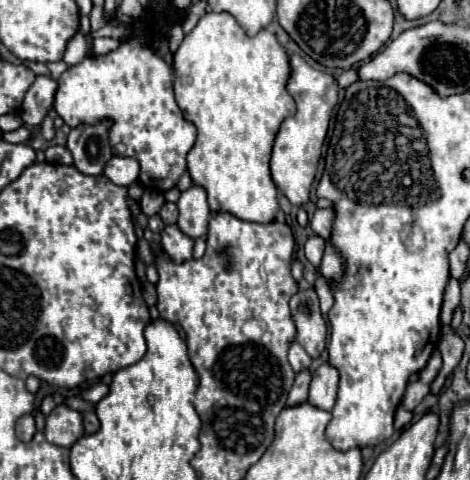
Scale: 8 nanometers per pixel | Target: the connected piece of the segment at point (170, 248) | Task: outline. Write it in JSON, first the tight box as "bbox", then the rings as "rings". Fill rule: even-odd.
{"bbox":[161,226,193,264],"rings":[[[165,226],[161,232],[161,248],[163,252],[169,256],[169,260],[173,260],[175,264],[181,264],[185,260],[191,260],[193,256],[193,238],[181,234],[181,230],[177,230],[177,226]]]}

